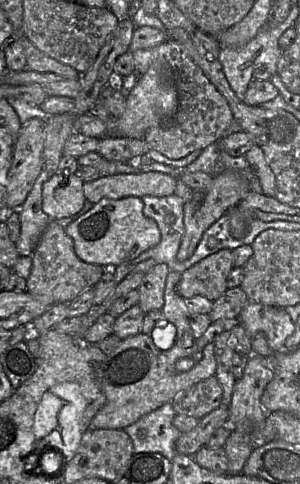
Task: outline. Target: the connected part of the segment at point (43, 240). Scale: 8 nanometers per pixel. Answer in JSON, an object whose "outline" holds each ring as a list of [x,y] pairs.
{"outline":[[[51,220],[38,240],[32,257],[32,267],[26,279],[26,291],[34,296],[51,296],[55,303],[68,303],[86,289],[94,286],[105,267],[86,263],[74,251],[74,244],[65,228]]]}

